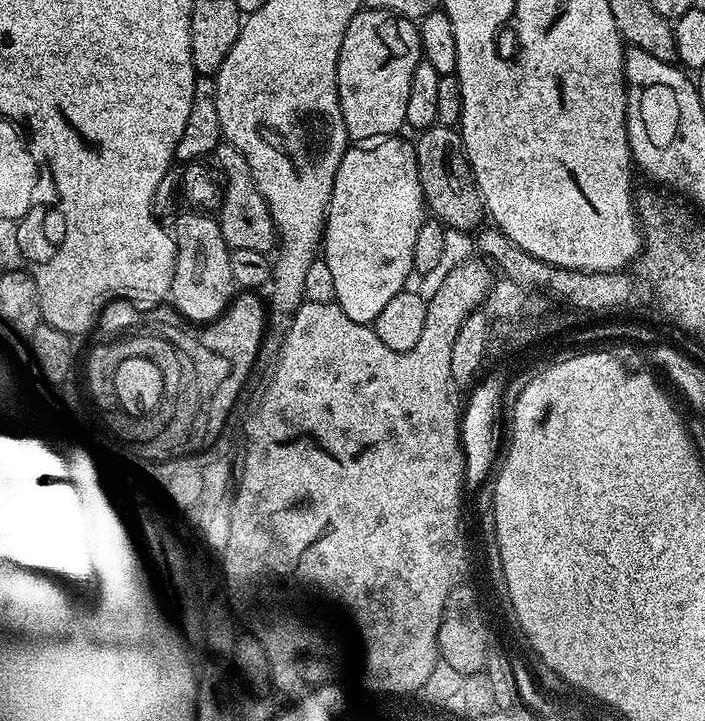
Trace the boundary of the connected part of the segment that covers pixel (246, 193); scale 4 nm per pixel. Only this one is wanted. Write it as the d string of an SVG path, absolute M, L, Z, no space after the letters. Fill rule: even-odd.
M221 142L214 153L214 160L223 176L222 199L218 205L218 223L222 230L222 238L229 249L258 250L271 253L277 247L278 237L268 203L262 198L258 186L252 177L246 158L233 144ZM228 179L228 181L226 180Z

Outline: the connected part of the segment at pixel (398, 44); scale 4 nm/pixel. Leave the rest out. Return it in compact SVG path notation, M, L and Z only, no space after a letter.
M368 6L352 19L350 26L346 26L338 58L338 98L349 141L371 142L385 136L397 135L405 127L406 98L410 98L410 80L414 78L414 70L421 59L420 29L409 17L398 12L388 12L385 8Z

